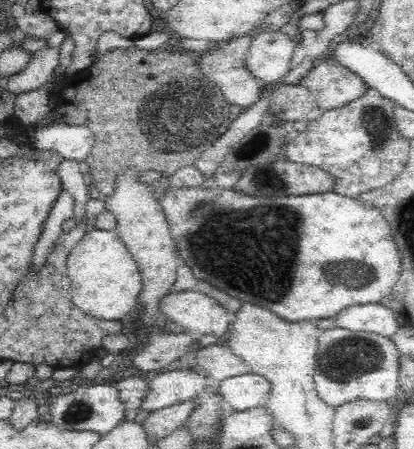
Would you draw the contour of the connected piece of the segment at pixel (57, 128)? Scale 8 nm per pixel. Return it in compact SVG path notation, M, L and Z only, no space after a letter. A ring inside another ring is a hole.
M52 123L35 130L34 146L41 151L52 150L63 160L80 163L91 151L92 142L92 130L75 124Z

